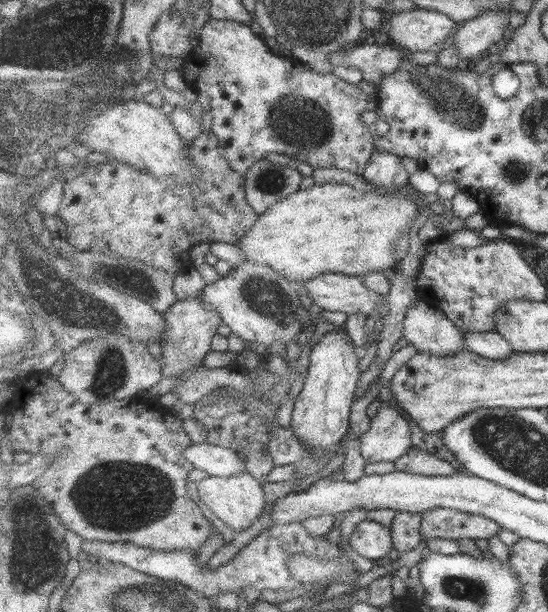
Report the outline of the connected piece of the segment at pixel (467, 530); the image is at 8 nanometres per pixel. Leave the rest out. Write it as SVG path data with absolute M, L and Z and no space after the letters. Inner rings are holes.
M433 508L421 512L421 533L426 538L448 539L461 538L471 540L489 539L501 532L501 524L483 515L463 512L451 508Z

